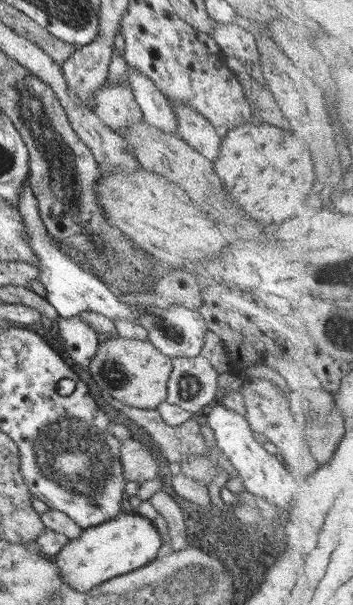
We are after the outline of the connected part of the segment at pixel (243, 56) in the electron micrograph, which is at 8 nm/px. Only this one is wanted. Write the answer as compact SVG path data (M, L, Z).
M235 23L216 24L209 35L220 48L223 57L233 57L242 63L256 64L261 60L253 34L246 32Z

